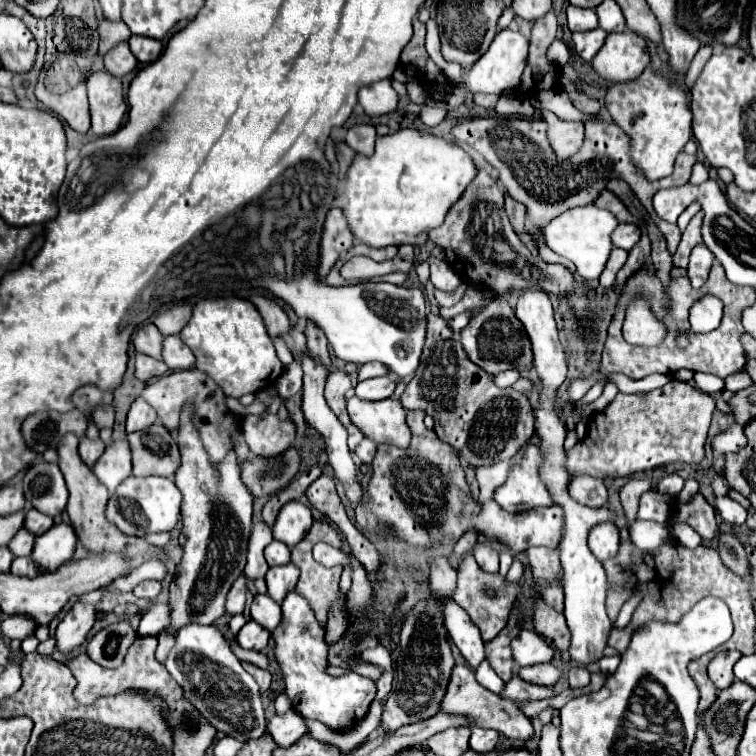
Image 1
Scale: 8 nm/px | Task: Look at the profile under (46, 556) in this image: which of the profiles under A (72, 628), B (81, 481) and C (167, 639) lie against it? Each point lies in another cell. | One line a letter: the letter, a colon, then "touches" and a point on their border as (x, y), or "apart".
A: apart
B: touches (74, 531)
C: apart

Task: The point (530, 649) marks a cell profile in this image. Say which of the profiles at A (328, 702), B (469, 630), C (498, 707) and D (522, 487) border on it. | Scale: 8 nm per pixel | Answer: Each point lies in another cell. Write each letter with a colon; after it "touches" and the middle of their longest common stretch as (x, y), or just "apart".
A: apart
B: apart
C: apart
D: apart

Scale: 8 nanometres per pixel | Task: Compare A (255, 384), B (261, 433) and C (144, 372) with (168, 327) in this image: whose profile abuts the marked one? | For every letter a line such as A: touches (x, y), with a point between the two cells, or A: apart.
A: touches (189, 319)
B: apart
C: apart

